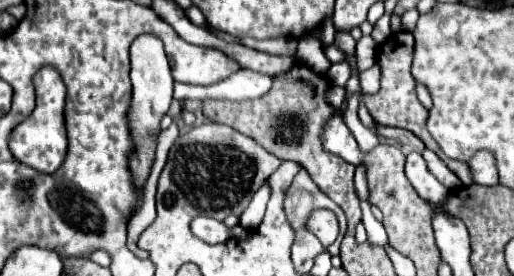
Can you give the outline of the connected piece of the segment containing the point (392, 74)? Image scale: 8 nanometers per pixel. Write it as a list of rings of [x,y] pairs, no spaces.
[[[398,31],[392,33],[382,45],[380,45],[380,53],[378,53],[378,63],[384,65],[381,67],[380,90],[374,97],[364,97],[364,103],[372,115],[372,119],[380,125],[392,125],[392,127],[402,127],[412,131],[416,137],[420,137],[424,141],[424,145],[428,149],[432,149],[434,153],[440,155],[440,159],[444,157],[444,163],[450,171],[454,171],[458,175],[458,179],[462,181],[464,187],[470,187],[472,175],[470,175],[470,167],[468,163],[460,163],[454,161],[450,157],[446,157],[442,153],[442,149],[438,147],[438,143],[432,139],[432,135],[426,129],[426,119],[428,119],[428,111],[424,109],[424,105],[418,101],[416,97],[416,81],[410,75],[410,63],[412,63],[412,47],[414,47],[414,37],[408,31]]]

